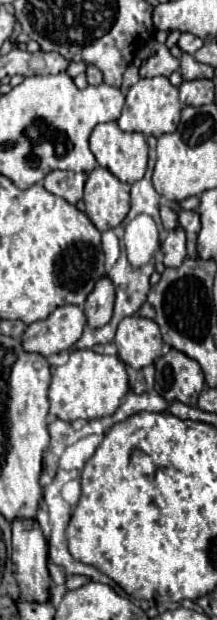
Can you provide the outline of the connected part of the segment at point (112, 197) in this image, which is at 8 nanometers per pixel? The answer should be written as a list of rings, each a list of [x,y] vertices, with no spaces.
[[[97,166],[85,182],[85,212],[103,232],[115,228],[129,212],[129,190],[107,168]]]

